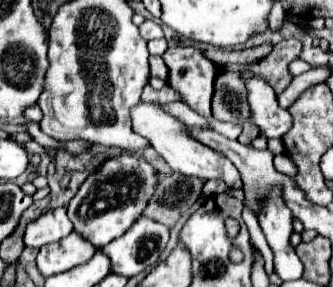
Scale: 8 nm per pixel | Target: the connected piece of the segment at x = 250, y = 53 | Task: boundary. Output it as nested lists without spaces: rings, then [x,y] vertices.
[[[271,44],[250,47],[244,51],[224,51],[224,49],[208,49],[204,55],[218,63],[255,63],[268,55],[273,49]]]

